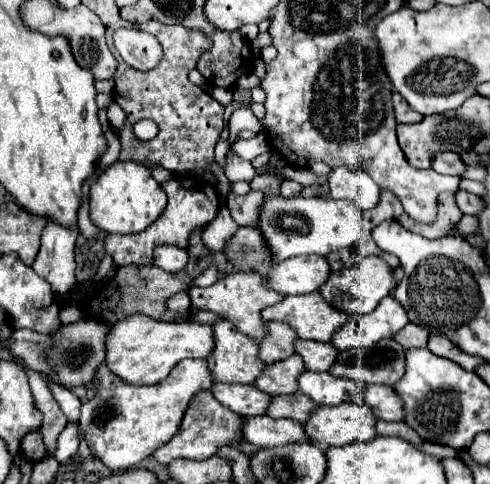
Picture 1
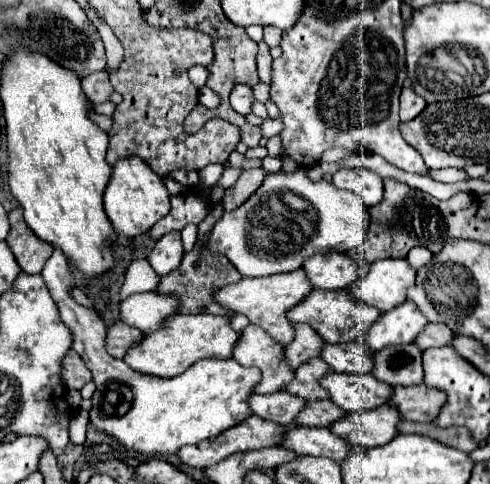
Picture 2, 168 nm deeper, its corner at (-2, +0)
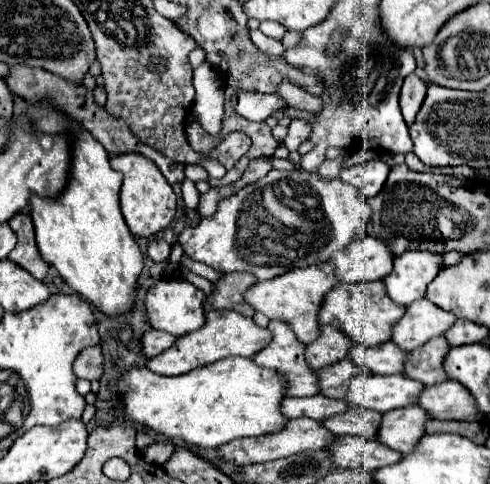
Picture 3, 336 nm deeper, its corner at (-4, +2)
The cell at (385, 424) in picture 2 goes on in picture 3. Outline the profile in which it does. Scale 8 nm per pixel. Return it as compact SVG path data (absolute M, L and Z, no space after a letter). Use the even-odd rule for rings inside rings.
M416 404L386 412L378 430L378 442L402 454L410 454L426 434L424 426L428 420L430 414Z

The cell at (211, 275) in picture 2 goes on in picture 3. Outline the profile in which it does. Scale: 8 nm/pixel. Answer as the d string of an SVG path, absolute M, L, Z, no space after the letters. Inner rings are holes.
M230 272L216 282L214 294L206 298L206 310L234 310L244 316L254 316L254 308L244 300L244 292L254 286L258 278L250 272Z

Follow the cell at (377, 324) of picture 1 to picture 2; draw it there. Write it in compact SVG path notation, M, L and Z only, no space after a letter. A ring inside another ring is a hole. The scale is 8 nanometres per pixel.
M406 300L396 308L384 312L370 326L368 334L362 340L372 348L372 352L388 344L410 344L426 324L428 320L422 316L416 304Z

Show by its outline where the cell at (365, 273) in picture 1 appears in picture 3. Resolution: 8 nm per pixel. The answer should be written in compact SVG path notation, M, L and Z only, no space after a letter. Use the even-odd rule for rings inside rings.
M408 250L408 254L394 258L394 270L384 278L388 294L394 302L400 304L412 304L414 300L420 300L426 296L426 286L434 280L434 276L444 268L444 254L428 252L428 250Z

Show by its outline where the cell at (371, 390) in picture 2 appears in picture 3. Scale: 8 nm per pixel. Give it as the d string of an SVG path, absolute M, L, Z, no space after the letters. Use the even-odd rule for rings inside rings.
M356 376L348 380L348 394L346 400L354 406L378 410L378 412L390 412L396 408L412 406L418 400L418 394L426 386L422 382L416 382L412 378L398 376Z

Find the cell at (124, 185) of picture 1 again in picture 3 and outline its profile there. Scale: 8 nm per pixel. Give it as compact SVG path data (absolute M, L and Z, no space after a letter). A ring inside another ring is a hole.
M124 154L110 158L110 166L124 174L120 190L120 206L130 232L136 238L150 238L156 232L164 230L176 214L176 194L170 188L168 180L160 174L160 170L156 170L156 164L140 154Z

